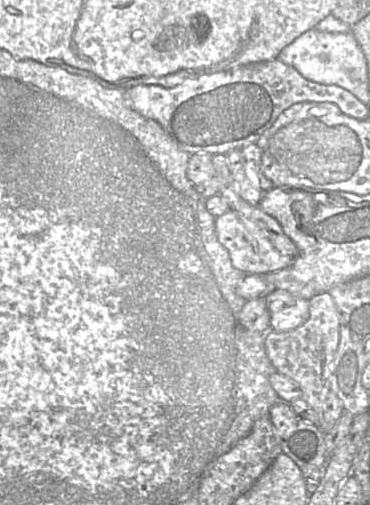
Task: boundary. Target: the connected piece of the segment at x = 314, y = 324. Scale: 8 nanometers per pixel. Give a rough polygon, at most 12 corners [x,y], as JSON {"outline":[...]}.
{"outline":[[328,292],[309,300],[309,317],[270,331],[265,348],[319,416],[332,391],[340,340]]}

